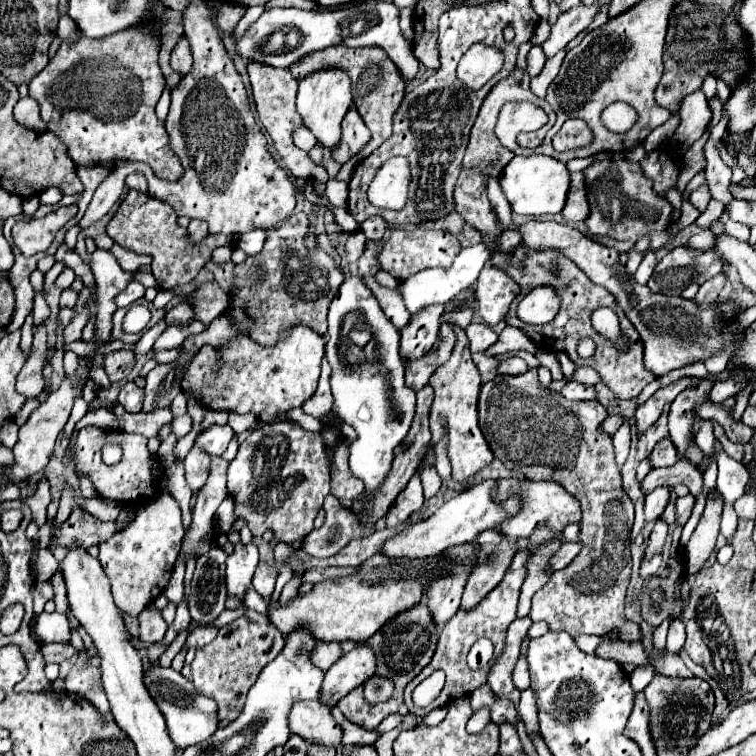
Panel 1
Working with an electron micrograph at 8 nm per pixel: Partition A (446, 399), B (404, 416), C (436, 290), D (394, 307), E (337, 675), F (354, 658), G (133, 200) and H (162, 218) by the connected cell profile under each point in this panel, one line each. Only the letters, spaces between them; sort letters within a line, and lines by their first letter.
A
B
C
D
E F
G H

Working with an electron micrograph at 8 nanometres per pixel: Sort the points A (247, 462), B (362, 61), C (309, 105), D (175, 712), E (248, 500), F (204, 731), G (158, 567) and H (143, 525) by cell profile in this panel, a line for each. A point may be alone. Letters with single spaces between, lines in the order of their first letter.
A E
B
C
D F
G H

